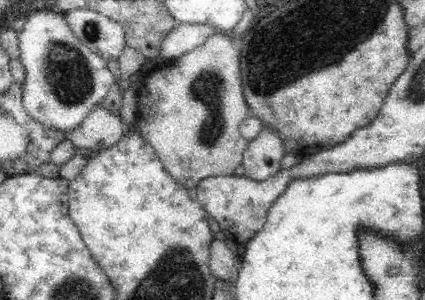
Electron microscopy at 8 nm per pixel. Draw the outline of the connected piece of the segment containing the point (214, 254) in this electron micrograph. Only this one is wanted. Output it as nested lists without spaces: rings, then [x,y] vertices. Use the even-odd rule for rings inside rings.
[[[214,235],[209,245],[209,268],[216,281],[232,282],[239,275],[239,268],[236,265],[235,255],[232,249],[224,244],[224,238]]]

